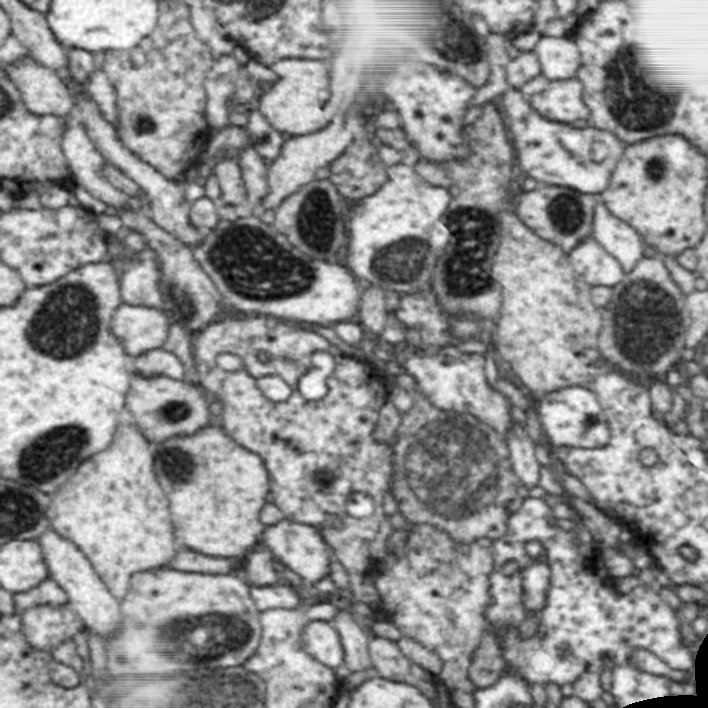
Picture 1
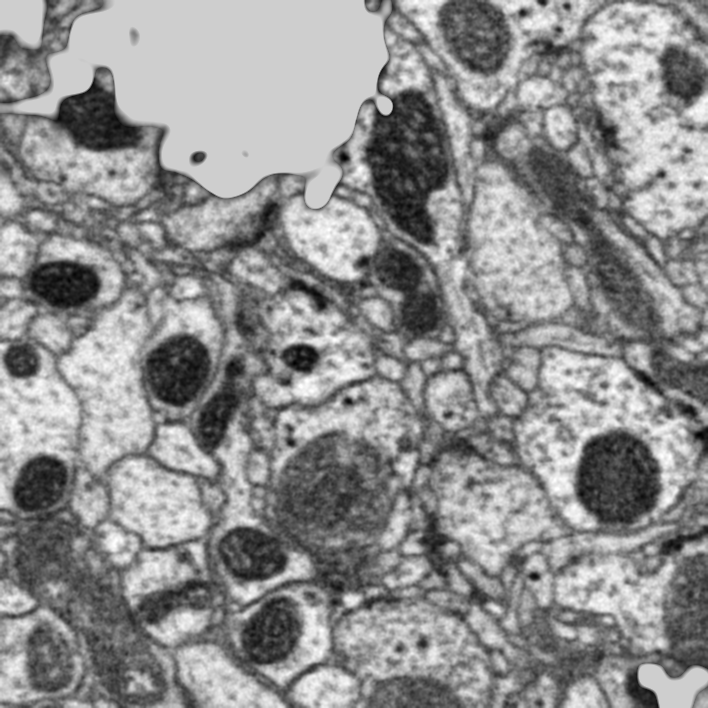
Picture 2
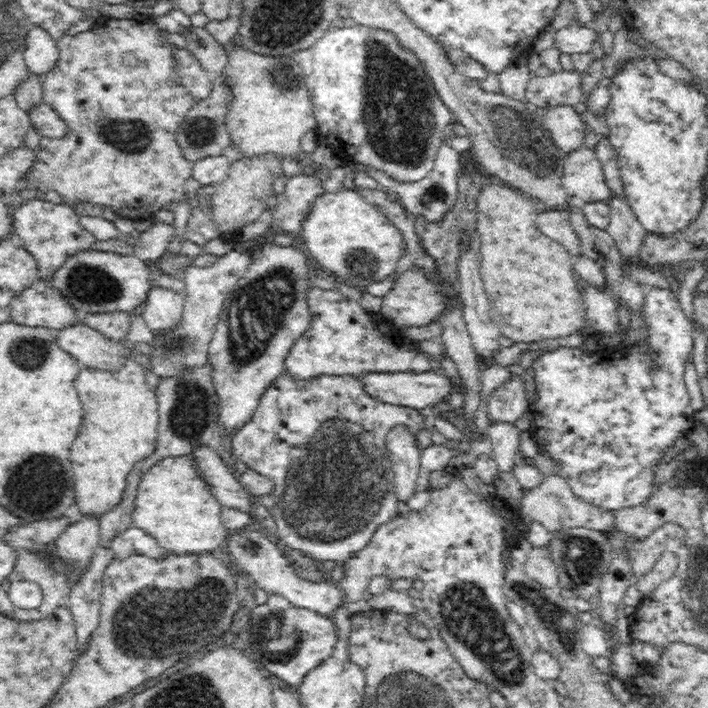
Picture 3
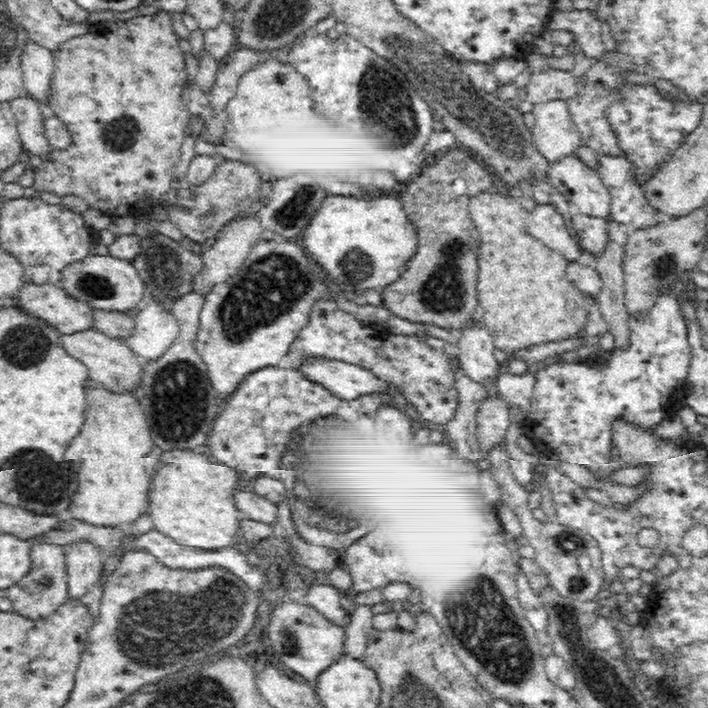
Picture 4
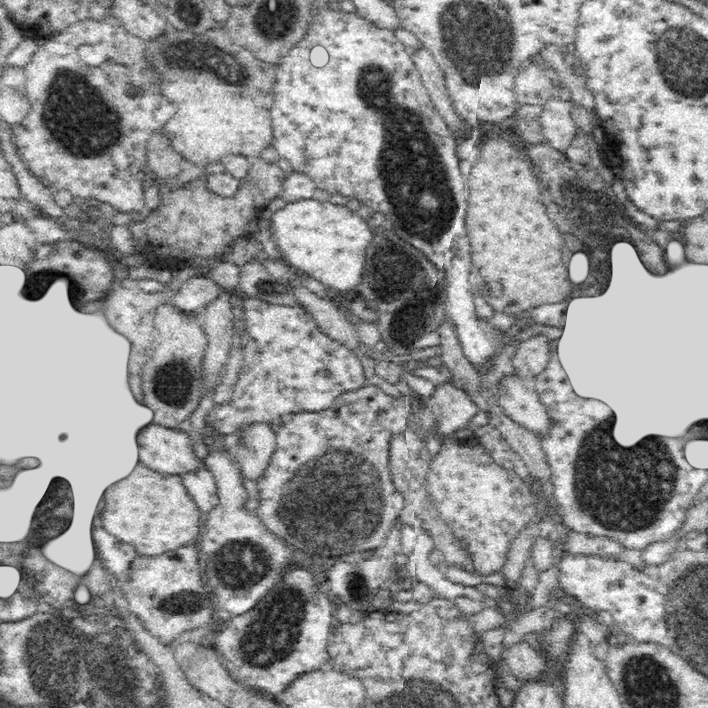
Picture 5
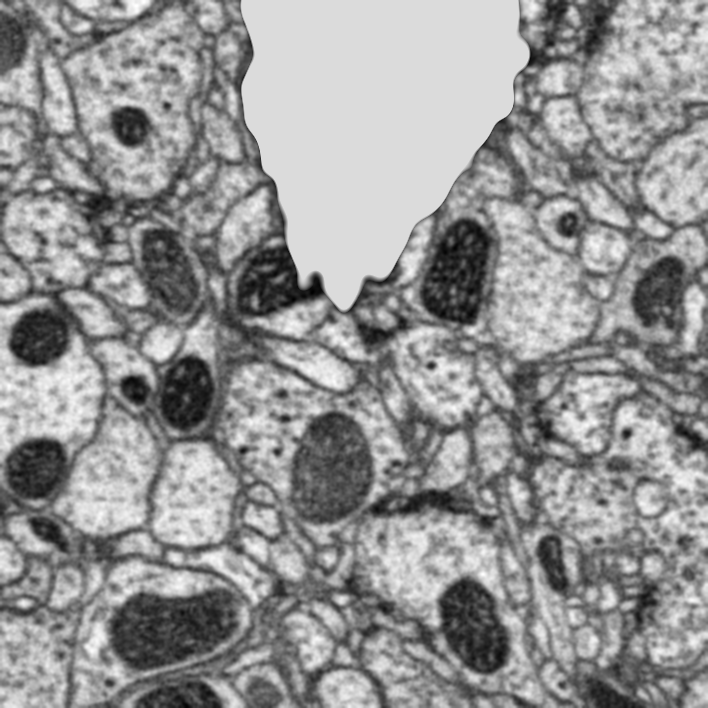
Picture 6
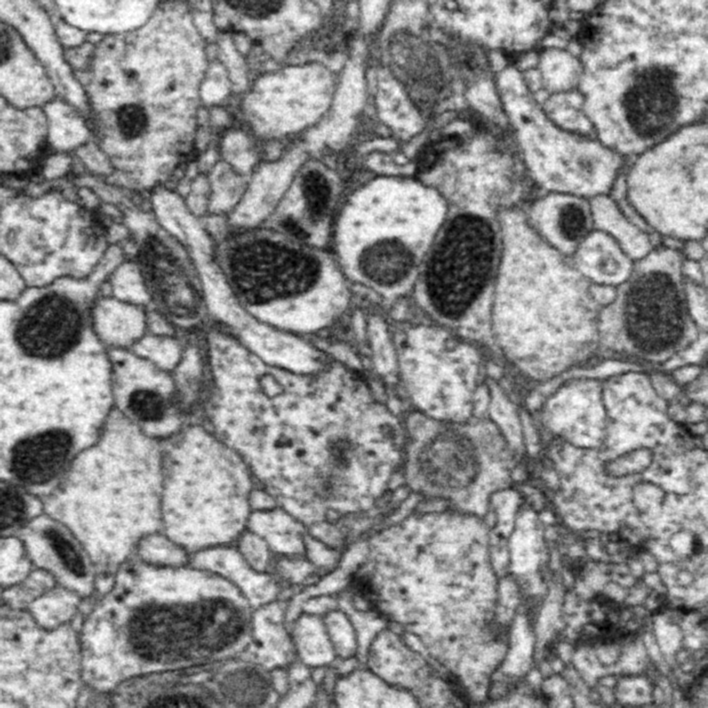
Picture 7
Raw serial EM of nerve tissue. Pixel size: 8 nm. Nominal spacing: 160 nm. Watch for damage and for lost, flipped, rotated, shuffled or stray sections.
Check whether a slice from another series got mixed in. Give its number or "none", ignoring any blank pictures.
none

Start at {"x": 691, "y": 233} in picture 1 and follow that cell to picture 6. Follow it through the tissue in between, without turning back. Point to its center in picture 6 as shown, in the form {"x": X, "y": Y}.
{"x": 683, "y": 179}

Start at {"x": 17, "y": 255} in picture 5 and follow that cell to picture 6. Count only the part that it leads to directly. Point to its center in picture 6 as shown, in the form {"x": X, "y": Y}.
{"x": 5, "y": 276}

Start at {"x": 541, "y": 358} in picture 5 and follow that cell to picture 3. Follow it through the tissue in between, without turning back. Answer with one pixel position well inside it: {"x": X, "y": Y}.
{"x": 508, "y": 403}

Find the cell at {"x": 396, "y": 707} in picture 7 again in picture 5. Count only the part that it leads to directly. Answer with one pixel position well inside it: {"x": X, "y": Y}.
{"x": 328, "y": 697}

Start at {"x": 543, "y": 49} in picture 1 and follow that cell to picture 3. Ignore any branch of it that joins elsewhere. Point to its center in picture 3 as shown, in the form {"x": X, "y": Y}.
{"x": 563, "y": 88}

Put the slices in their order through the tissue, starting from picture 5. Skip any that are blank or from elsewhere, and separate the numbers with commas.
5, 2, 3, 4, 6, 7, 1

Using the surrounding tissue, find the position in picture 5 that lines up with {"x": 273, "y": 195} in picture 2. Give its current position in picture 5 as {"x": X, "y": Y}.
{"x": 272, "y": 201}

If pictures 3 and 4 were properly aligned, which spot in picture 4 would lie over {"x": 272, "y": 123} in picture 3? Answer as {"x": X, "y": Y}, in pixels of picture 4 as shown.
{"x": 263, "y": 123}

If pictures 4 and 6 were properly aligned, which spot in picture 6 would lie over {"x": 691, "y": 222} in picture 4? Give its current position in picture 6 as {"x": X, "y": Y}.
{"x": 700, "y": 222}

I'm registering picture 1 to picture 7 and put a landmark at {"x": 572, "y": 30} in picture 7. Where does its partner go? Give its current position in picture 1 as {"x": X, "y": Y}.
{"x": 566, "y": 25}

